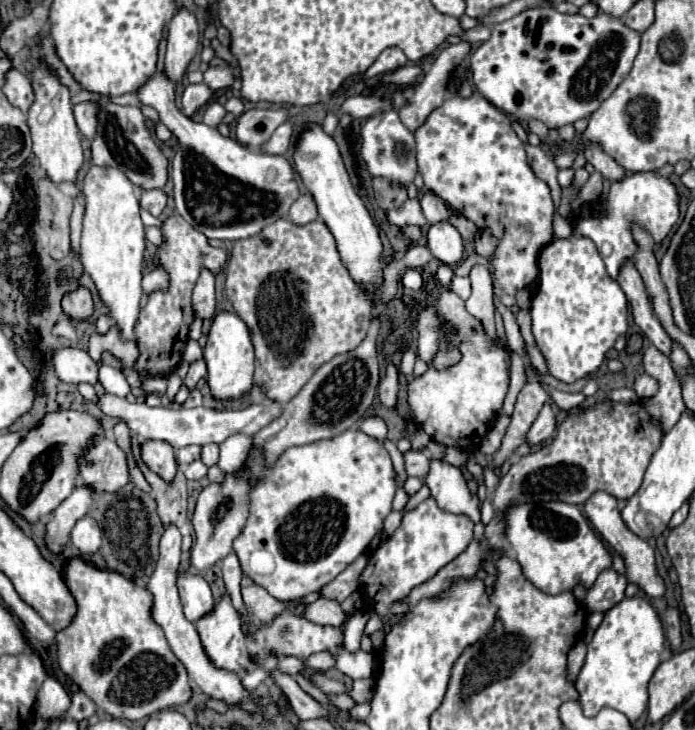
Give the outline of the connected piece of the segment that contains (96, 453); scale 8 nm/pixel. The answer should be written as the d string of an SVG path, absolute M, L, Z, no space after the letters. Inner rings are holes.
M103 434L85 456L81 456L81 484L93 484L97 492L115 492L129 482L125 452Z

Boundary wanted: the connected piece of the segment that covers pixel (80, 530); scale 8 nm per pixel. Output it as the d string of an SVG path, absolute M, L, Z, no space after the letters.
M85 516L77 520L77 524L71 530L71 542L81 554L95 554L101 548L101 528L99 524Z

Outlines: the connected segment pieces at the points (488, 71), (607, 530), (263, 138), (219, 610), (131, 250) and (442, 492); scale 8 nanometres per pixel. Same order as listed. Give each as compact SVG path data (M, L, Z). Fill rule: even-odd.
M553 6L531 8L491 28L491 38L471 56L473 84L487 102L515 120L541 120L547 128L561 128L581 118L591 118L601 102L615 92L631 72L633 60L639 52L639 38L637 32L629 32L621 20L605 12L599 12L595 18L585 18L581 14L561 14Z
M595 492L587 504L585 504L585 514L595 526L595 530L601 534L605 542L623 558L625 562L625 578L633 584L637 584L649 598L661 598L665 594L665 582L661 576L657 576L657 566L655 566L655 552L653 548L639 536L635 536L623 522L621 512L617 508L617 500L609 496L607 492Z
M287 108L247 110L237 120L237 128L235 128L237 140L249 148L259 148L271 138L277 126L281 126L285 120L287 120Z
M223 594L213 610L199 618L195 622L197 632L201 636L201 642L205 644L205 652L217 664L217 668L229 668L233 672L249 672L249 668L257 662L263 662L267 654L281 656L297 656L297 658L309 658L315 652L331 652L337 654L337 648L343 644L343 632L335 626L321 626L311 620L307 620L303 614L297 614L293 610L283 610L269 626L259 624L255 632L245 634L241 630L241 614L231 604L229 594Z
M91 166L83 178L85 216L81 234L81 264L91 274L99 296L109 306L109 316L121 326L127 340L133 340L133 324L139 316L141 266L145 252L145 232L139 216L135 186L117 168Z
M432 460L425 482L441 510L467 514L473 522L479 522L479 498L469 492L458 467L443 460Z

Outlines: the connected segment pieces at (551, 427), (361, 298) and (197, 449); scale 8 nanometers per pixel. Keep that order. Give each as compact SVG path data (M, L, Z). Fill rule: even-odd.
M547 402L547 404L543 406L543 410L539 412L537 420L533 422L533 426L531 426L531 430L529 430L529 436L527 436L527 442L529 442L531 446L541 444L543 440L551 438L553 432L555 432L555 410L553 410L553 406Z
M277 220L277 224L271 224L269 228L265 228L265 232L261 232L261 236L253 236L249 240L237 240L233 246L233 254L227 262L227 280L225 280L225 294L229 298L229 302L235 306L239 318L249 326L251 332L251 340L255 346L255 384L263 390L263 394L279 404L289 402L301 388L303 384L315 374L315 370L329 362L333 356L341 354L341 352L349 352L353 348L357 348L365 334L367 334L367 326L369 326L369 298L357 288L357 284L351 280L347 268L341 264L339 252L335 248L335 240L333 234L329 232L329 228L323 222L309 222L305 226L295 226L289 224L289 220Z
M191 444L191 446L183 446L177 450L177 460L179 464L189 464L193 460L197 460L201 456L201 446Z

